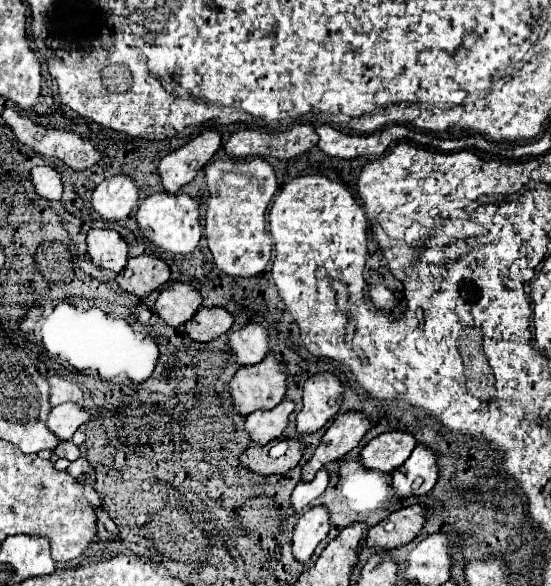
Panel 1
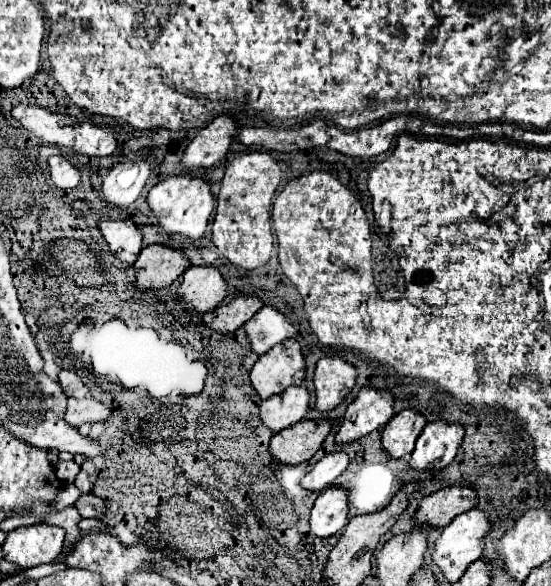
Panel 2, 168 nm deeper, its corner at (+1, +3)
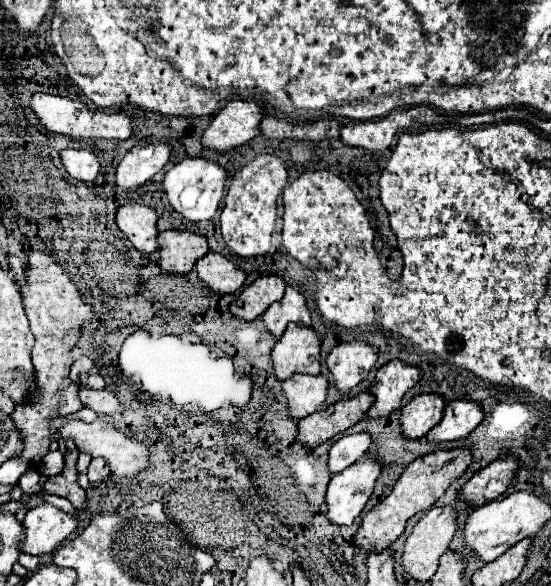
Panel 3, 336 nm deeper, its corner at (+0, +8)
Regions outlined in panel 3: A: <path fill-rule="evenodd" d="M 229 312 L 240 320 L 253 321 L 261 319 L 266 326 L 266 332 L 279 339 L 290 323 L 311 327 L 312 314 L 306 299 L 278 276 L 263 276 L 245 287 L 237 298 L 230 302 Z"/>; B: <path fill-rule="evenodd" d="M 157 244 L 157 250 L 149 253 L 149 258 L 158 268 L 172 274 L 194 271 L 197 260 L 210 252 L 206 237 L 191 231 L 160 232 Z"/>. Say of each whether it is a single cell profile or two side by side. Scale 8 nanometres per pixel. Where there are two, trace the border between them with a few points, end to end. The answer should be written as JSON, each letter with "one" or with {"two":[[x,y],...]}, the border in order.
{"A":{"two":[[288,285],[284,289],[283,295],[260,318]]},"B":"one"}

